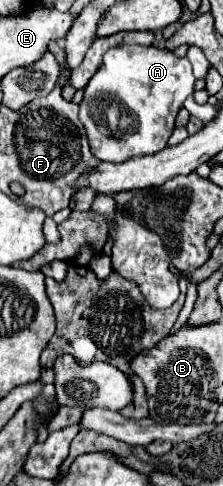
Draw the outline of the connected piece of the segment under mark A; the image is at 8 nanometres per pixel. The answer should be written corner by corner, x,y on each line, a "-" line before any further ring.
123,45
113,47
105,53
103,65
91,77
85,87
85,97
81,101
81,121
87,129
91,151
101,161
123,163
131,157
153,155
167,145
167,139
173,133
175,117
183,109
183,103
189,95
195,93
195,75
187,57
175,57
167,49
143,47
143,45

